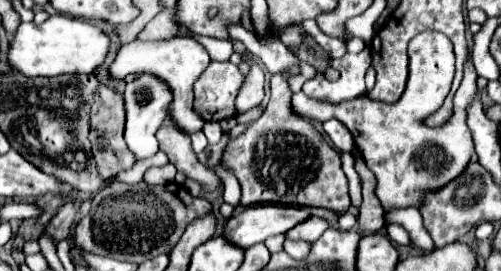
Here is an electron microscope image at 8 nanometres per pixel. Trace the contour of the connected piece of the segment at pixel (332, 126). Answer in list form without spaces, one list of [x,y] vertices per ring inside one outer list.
[[[330,119],[324,122],[324,132],[330,136],[330,140],[336,144],[336,148],[341,151],[352,151],[354,148],[354,139],[350,131],[340,120]]]

